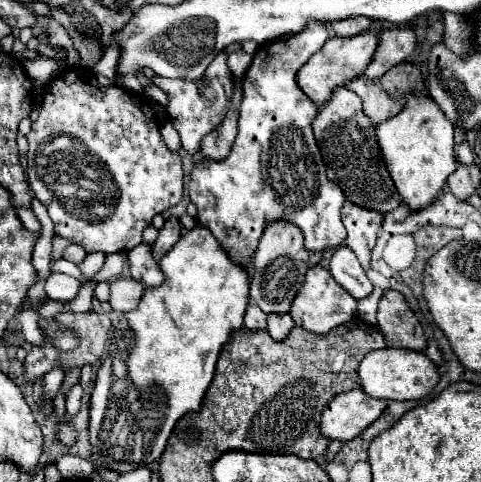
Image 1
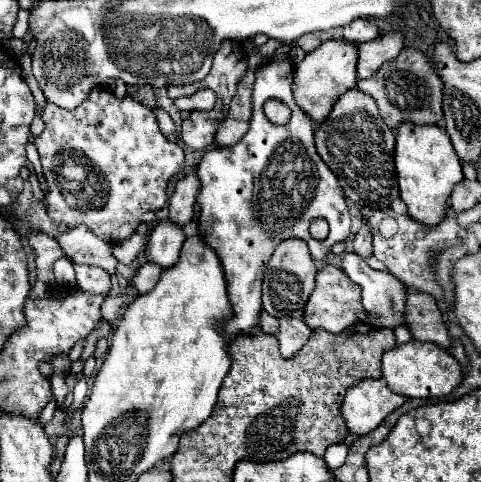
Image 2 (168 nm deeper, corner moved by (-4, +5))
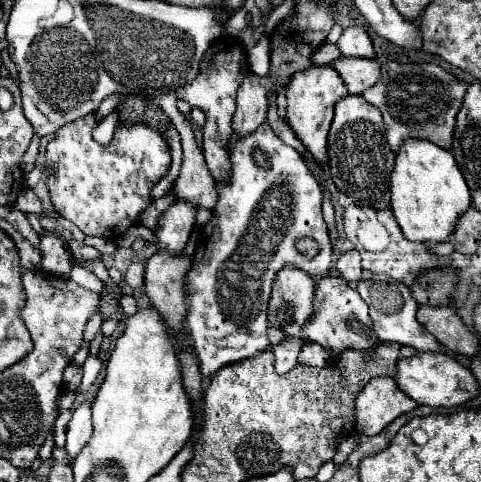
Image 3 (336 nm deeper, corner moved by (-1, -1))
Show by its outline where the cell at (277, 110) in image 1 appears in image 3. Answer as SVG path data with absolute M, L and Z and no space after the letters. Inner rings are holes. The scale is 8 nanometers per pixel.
M262 122L256 132L240 138L230 150L230 178L226 182L216 182L218 202L212 210L212 218L204 224L200 242L196 246L192 268L188 272L188 314L186 328L194 346L194 352L200 362L204 376L214 374L224 364L232 364L244 358L250 358L266 348L270 348L266 330L268 330L268 300L270 288L276 278L276 272L286 264L296 264L304 268L312 278L326 276L332 264L332 246L328 238L328 226L322 218L322 192L312 172L308 170L302 156L288 144L284 144L272 130L270 122ZM260 150L268 166L260 166L254 160L254 152ZM302 238L316 240L320 252L314 258L298 252L296 242Z

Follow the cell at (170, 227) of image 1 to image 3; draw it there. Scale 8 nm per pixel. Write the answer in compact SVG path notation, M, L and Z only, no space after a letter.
M170 92L170 94L164 94L164 96L158 96L158 98L144 98L148 104L156 104L176 126L176 130L180 132L180 138L182 138L182 150L184 150L184 158L182 158L182 170L172 186L174 190L174 198L176 200L182 200L182 202L190 202L192 206L196 208L212 208L216 204L216 188L214 188L214 178L204 162L204 156L202 156L202 150L196 146L194 142L194 134L192 134L192 126L190 122L184 118L184 114L180 114L180 110L176 108L176 94Z

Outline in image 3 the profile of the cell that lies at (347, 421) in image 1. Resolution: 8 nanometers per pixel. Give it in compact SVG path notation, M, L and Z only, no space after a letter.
M372 378L356 396L356 432L374 436L400 414L414 410L418 404L396 386L394 378Z

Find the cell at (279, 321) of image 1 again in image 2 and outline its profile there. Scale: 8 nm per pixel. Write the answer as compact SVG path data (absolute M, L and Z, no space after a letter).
M281 318L281 328L277 334L279 352L283 358L293 358L309 340L311 328L299 318Z

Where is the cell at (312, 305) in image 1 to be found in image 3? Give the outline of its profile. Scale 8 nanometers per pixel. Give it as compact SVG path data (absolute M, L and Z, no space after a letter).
M324 276L316 284L314 292L314 310L312 318L302 326L302 334L310 342L322 344L326 350L332 350L330 356L338 356L344 348L370 350L378 346L378 338L372 338L368 322L368 304L360 298L360 294L340 276Z

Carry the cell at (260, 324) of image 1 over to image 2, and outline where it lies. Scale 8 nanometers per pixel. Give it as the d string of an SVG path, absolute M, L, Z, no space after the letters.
M261 312L261 330L275 336L279 332L279 320L273 318L273 316L269 316L267 312Z

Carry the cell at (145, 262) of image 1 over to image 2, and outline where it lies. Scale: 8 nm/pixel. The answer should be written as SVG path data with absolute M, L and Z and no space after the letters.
M159 220L151 230L145 246L147 260L161 264L163 268L171 268L179 260L179 252L185 238L187 236L179 224L171 220Z

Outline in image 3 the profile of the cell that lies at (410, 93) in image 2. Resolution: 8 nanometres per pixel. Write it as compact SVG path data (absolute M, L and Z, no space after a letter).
M388 60L382 64L380 80L362 92L362 98L372 106L378 106L382 112L386 138L394 152L406 138L422 138L442 148L450 148L452 126L456 122L456 110L460 108L464 90L464 82L456 80L436 64L400 64L396 60Z

